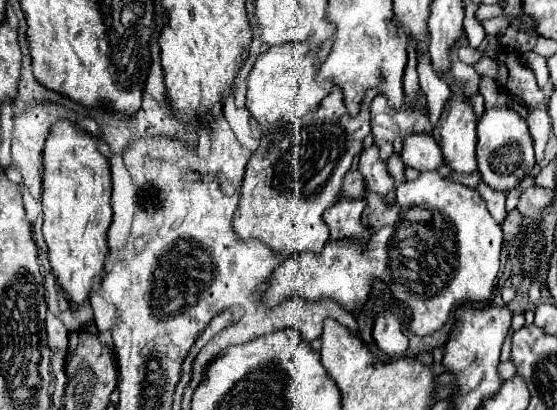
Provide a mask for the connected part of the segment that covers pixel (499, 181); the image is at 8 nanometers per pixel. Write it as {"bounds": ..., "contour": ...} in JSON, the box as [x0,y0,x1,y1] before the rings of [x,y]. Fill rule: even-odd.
{"bounds":[477,109,535,193],"contour":[[[491,109],[481,115],[477,121],[477,165],[483,183],[499,193],[515,189],[519,181],[529,175],[535,165],[533,139],[529,135],[525,119],[519,113],[513,109]]]}

